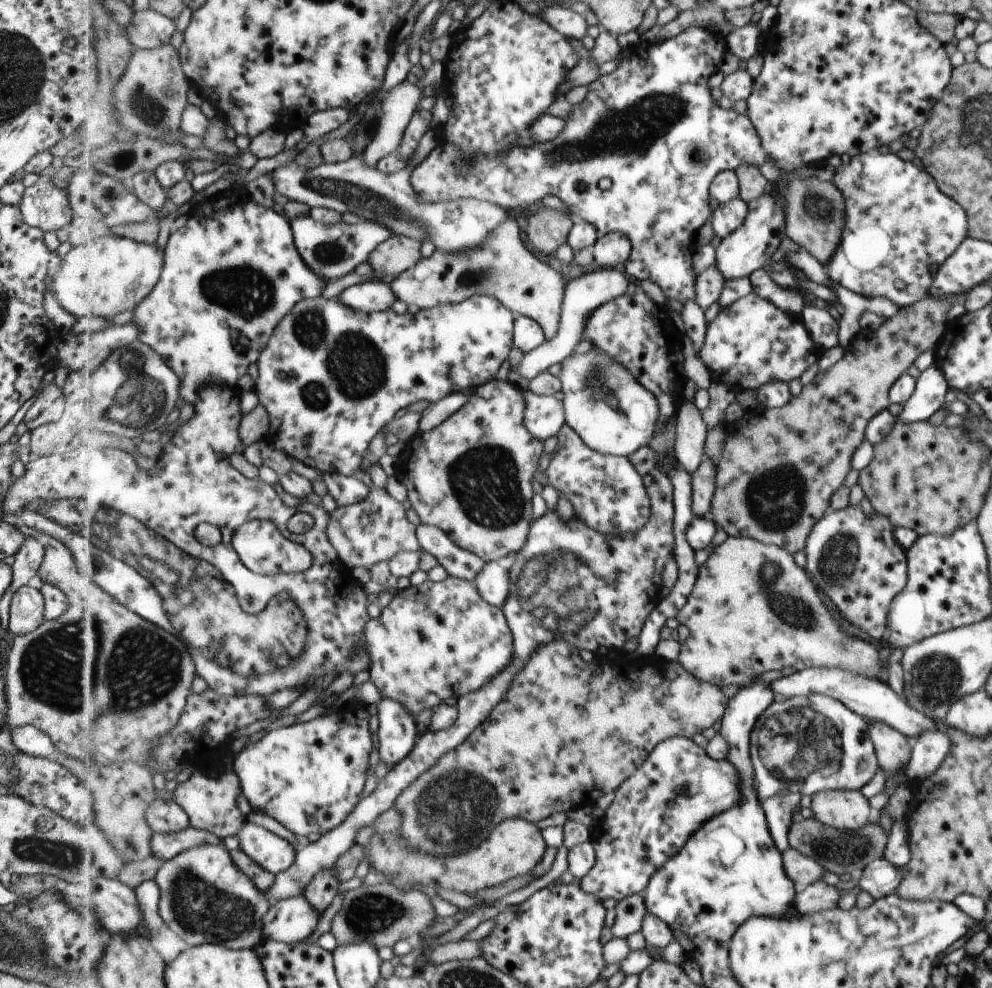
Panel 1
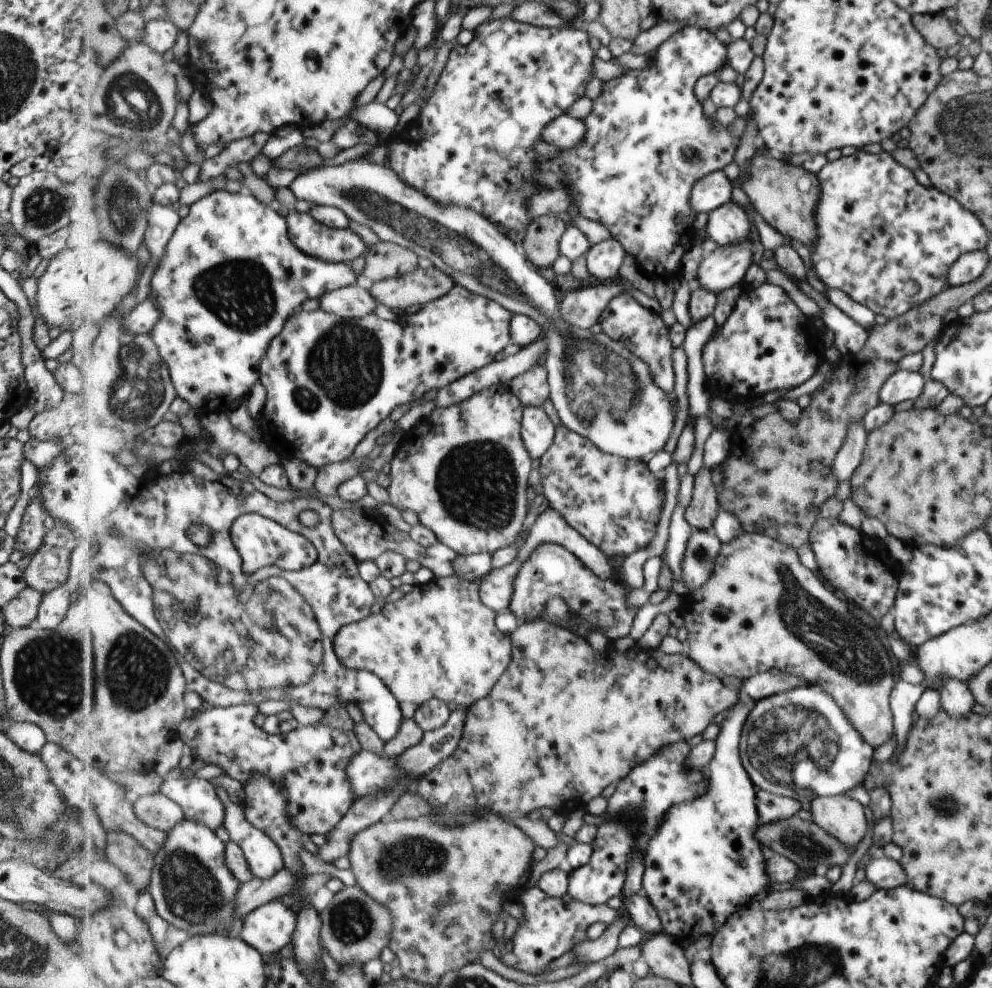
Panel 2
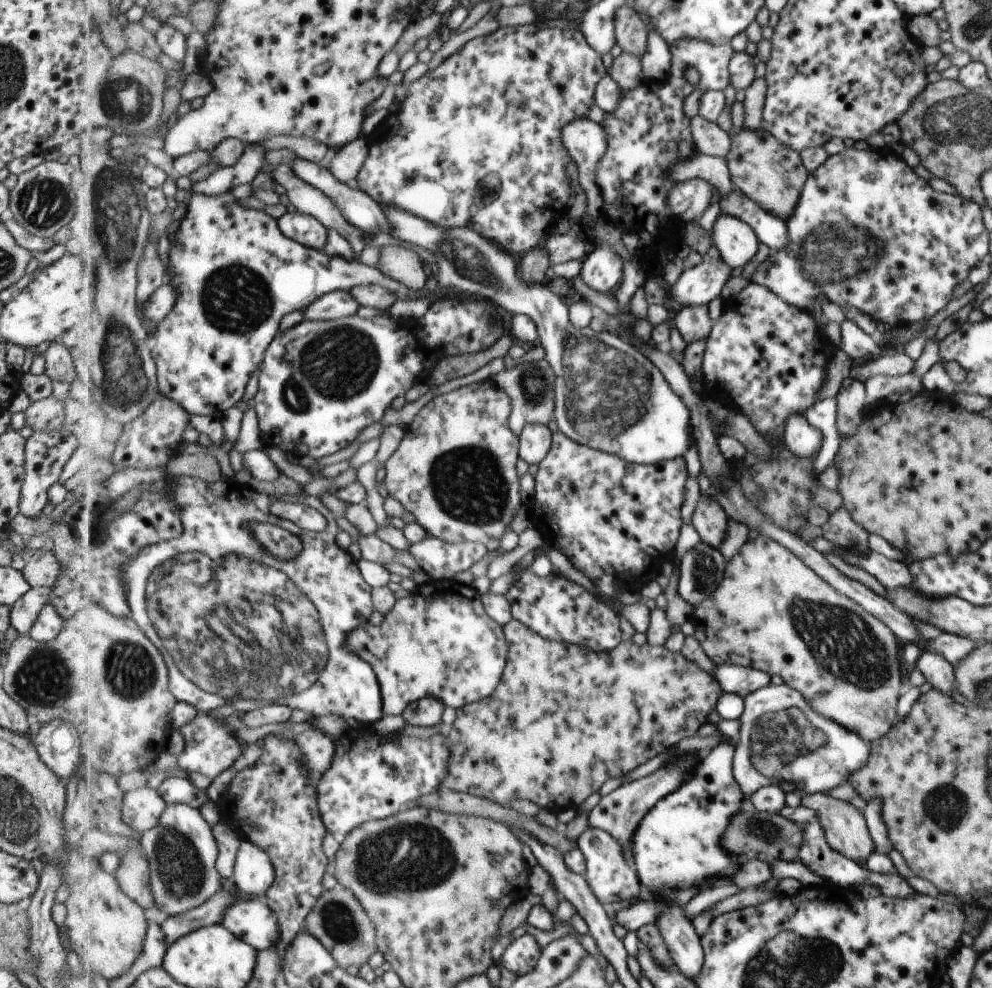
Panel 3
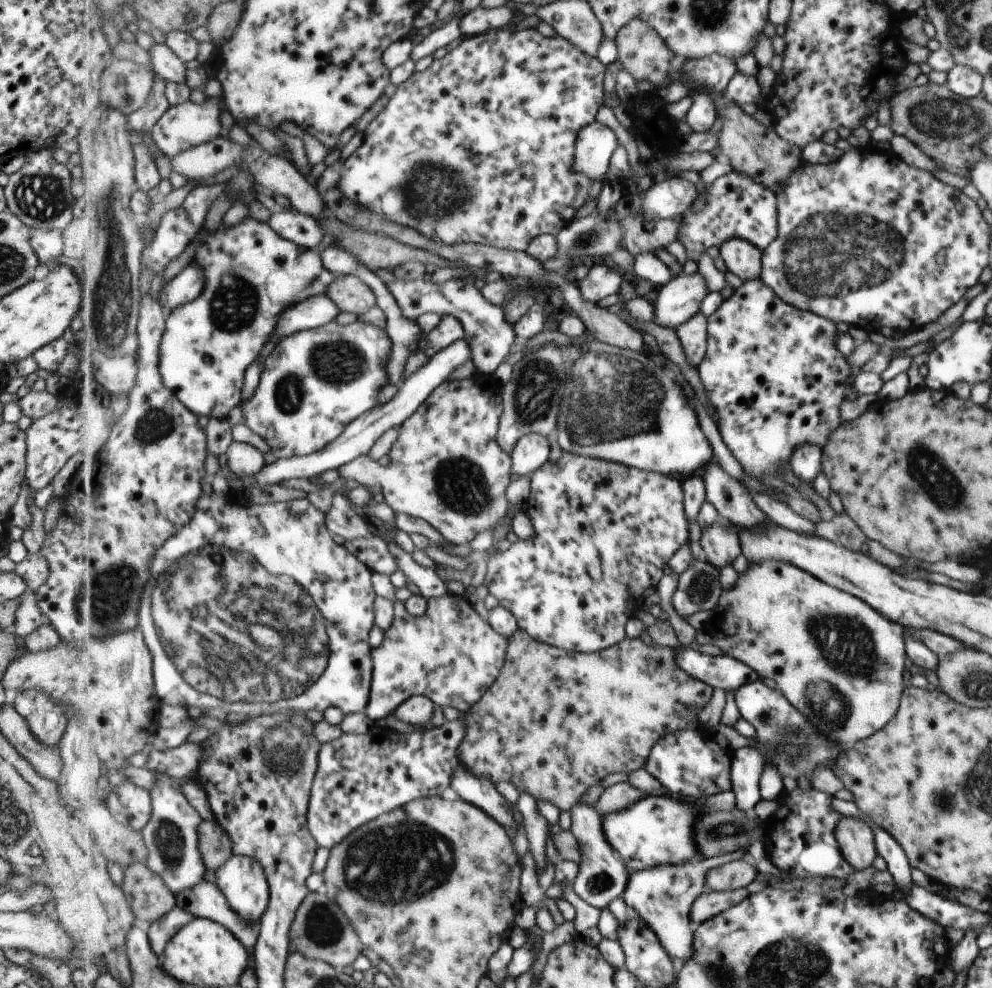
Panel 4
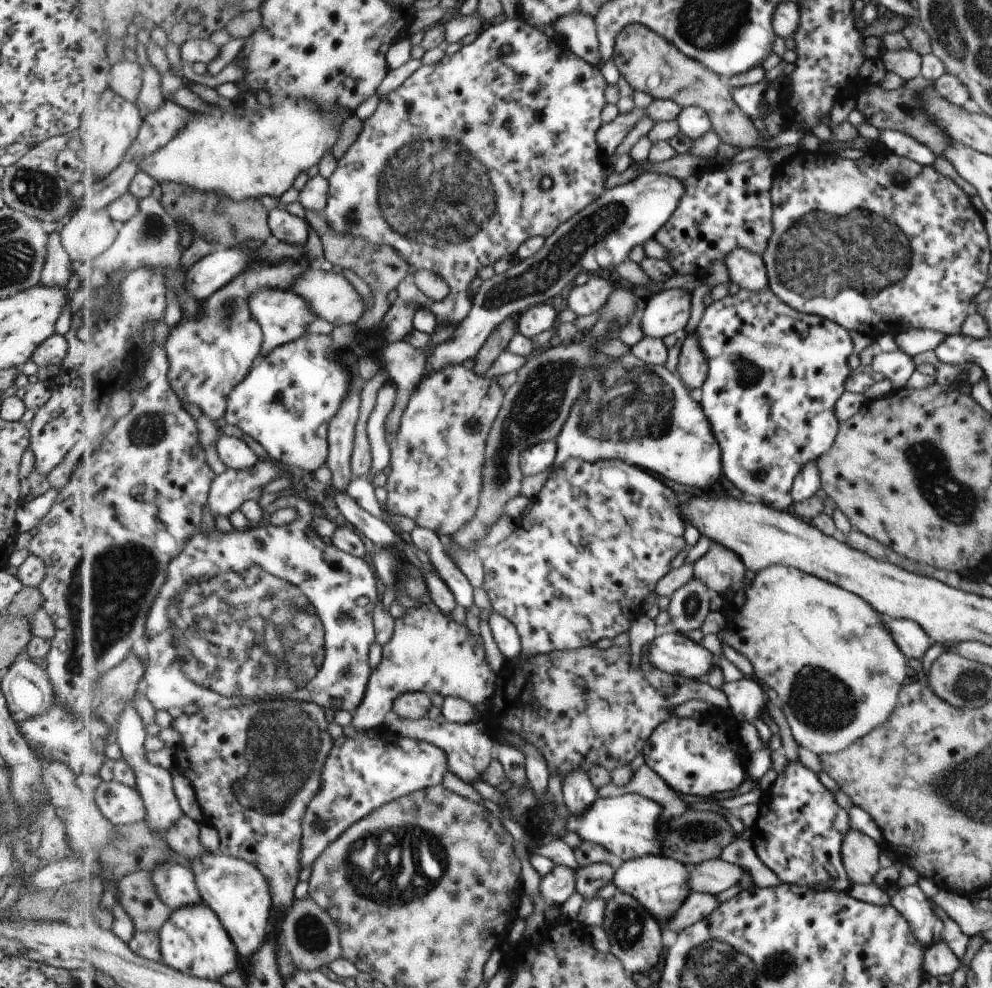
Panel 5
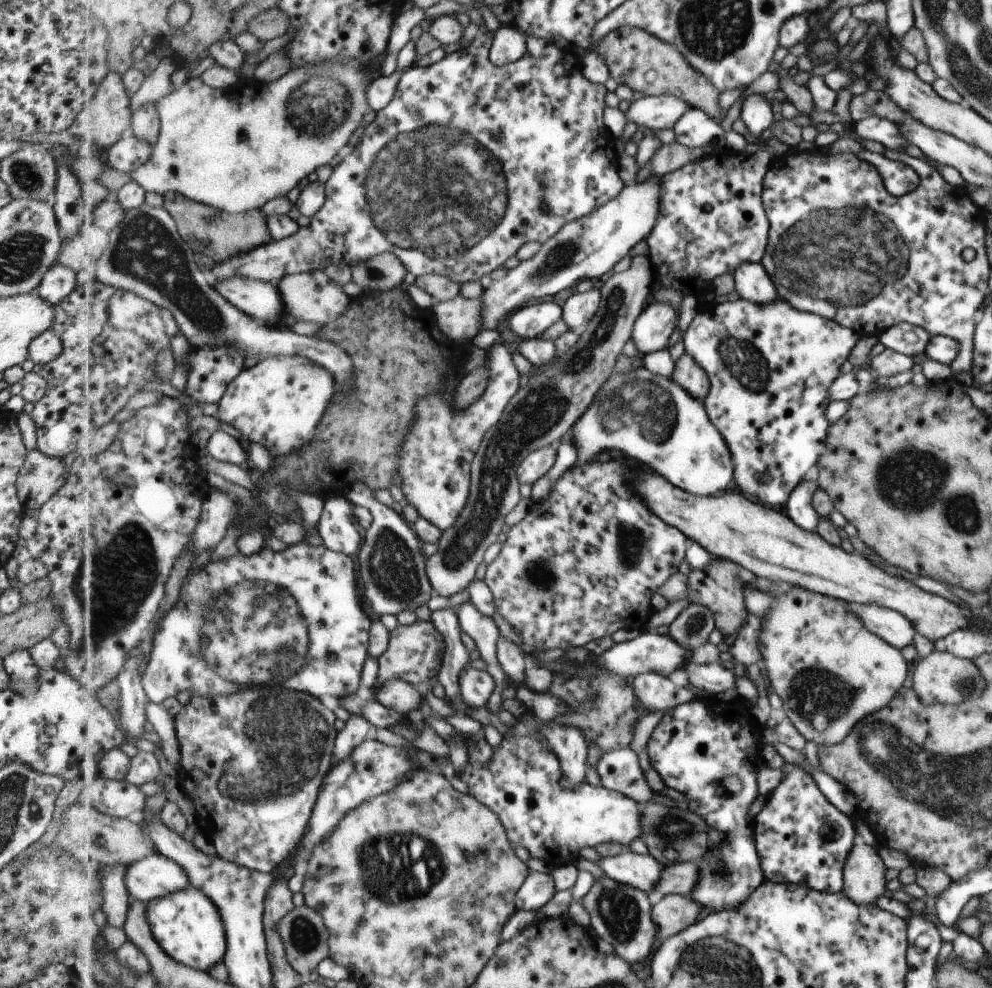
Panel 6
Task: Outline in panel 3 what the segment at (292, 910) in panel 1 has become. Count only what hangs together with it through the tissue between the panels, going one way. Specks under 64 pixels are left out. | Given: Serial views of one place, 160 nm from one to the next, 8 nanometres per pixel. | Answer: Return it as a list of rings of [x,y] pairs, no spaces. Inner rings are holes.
[[[266,899],[236,901],[223,924],[258,952],[277,947],[282,939],[279,917]]]

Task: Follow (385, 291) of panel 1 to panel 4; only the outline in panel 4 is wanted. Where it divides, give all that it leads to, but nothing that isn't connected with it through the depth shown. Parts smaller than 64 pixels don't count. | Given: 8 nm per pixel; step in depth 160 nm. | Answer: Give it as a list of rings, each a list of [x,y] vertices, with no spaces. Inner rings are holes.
[[[317,295],[289,307],[279,317],[275,334],[279,340],[296,332],[330,326],[342,308],[329,296]]]

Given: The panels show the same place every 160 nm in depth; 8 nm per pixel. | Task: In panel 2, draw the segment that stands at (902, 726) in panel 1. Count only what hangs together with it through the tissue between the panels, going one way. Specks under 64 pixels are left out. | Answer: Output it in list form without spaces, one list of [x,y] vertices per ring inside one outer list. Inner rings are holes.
[[[767,671],[743,680],[743,690],[753,701],[784,693],[807,684],[803,677],[789,673],[769,674]]]

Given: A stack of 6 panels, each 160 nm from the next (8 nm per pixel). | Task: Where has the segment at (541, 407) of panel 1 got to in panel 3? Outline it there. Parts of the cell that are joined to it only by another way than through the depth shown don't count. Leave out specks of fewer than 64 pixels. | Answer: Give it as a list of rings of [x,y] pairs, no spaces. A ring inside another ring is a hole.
[[[527,423],[520,434],[521,458],[528,464],[539,465],[551,450],[552,436],[547,425]]]

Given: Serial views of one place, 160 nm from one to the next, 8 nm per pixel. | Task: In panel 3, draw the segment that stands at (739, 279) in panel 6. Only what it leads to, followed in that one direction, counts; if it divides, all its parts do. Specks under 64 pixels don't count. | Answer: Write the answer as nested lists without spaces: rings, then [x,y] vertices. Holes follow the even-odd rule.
[[[719,214],[712,228],[714,244],[732,268],[746,264],[757,252],[758,237],[748,222],[735,215]]]

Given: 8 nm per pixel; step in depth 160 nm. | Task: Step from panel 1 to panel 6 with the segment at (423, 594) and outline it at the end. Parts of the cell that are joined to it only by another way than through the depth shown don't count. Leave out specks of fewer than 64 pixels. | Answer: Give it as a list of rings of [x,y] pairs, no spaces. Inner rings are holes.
[[[416,620],[412,625],[398,625],[390,632],[387,652],[378,658],[380,671],[377,682],[371,688],[373,696],[375,689],[381,689],[386,683],[397,679],[407,680],[416,687],[425,687],[429,678],[435,678],[440,673],[446,649],[446,638],[432,620]],[[467,665],[460,674],[460,686],[465,702],[471,708],[487,706],[493,690],[495,679],[489,671],[481,671]],[[351,714],[336,737],[334,764],[351,757],[352,752],[372,736],[373,730],[372,724],[363,715]]]

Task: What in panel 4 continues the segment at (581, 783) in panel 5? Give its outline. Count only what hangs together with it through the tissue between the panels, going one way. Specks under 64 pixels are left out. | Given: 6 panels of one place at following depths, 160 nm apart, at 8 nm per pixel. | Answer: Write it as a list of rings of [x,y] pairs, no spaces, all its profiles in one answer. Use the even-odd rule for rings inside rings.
[[[579,802],[571,810],[571,829],[579,841],[582,856],[580,860],[580,871],[573,882],[573,888],[585,902],[592,904],[594,907],[604,909],[615,898],[621,898],[628,885],[630,873],[622,856],[616,852],[605,834],[604,818],[593,807],[585,806],[584,803],[581,804]]]

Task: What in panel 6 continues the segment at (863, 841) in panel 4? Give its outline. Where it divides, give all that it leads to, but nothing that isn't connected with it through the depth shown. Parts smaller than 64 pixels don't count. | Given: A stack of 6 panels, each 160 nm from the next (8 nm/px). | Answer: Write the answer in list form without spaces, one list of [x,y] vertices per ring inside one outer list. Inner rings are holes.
[[[855,843],[846,858],[841,892],[858,905],[874,904],[885,890],[884,870],[871,846]]]

